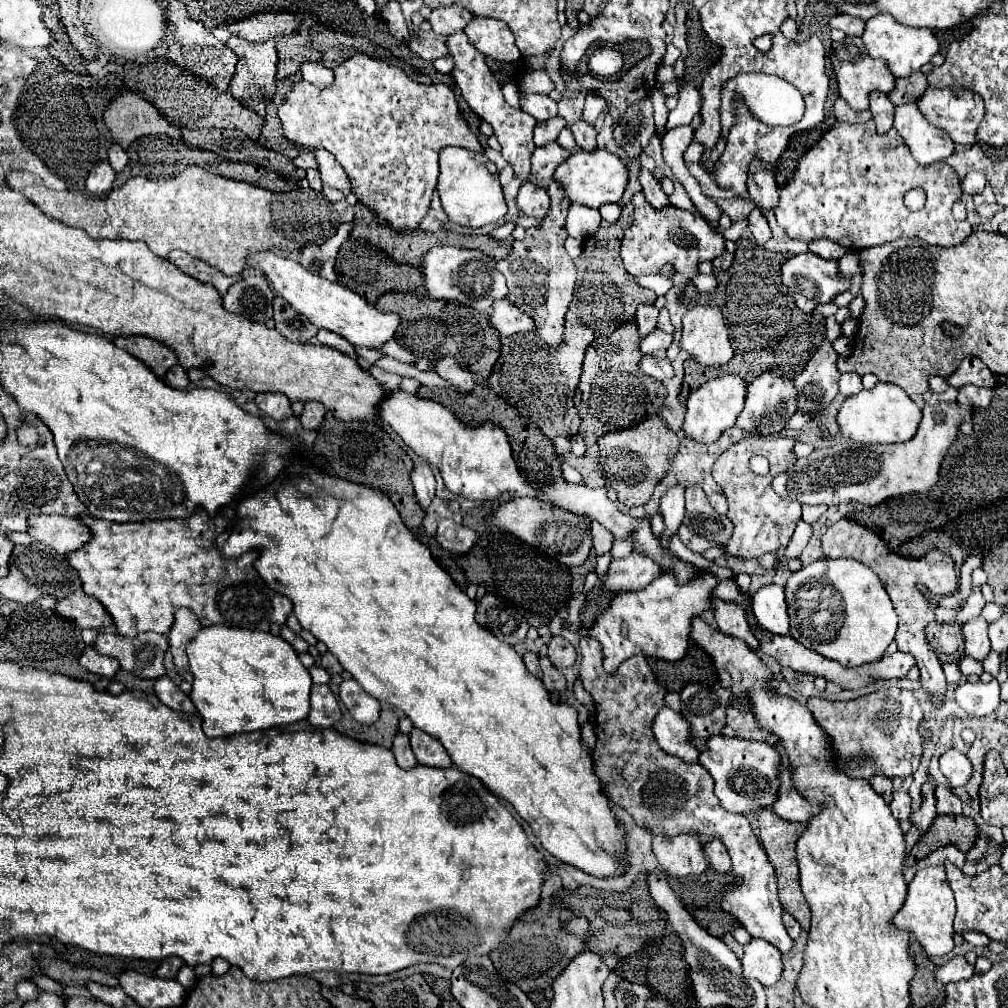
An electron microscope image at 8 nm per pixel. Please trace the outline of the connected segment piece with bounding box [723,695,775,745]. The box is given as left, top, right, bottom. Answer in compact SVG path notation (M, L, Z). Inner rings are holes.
M743 695L737 699L737 705L729 705L727 727L723 729L723 735L755 739L755 741L765 741L775 745L775 735L767 733L765 729L759 729L759 723L755 721L755 713L751 713L751 705Z

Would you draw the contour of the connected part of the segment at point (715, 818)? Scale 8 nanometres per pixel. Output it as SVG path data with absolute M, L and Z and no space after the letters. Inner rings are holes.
M581 637L579 649L581 649L581 655L583 655L583 661L579 665L579 677L581 677L583 685L585 685L585 689L593 695L593 701L595 701L595 733L597 739L595 749L593 749L593 762L595 774L601 779L605 794L611 797L611 801L615 805L623 807L635 819L635 823L639 827L649 829L653 835L673 837L673 835L697 831L699 835L707 835L707 837L713 835L713 837L721 839L727 845L731 861L733 861L731 873L741 877L741 885L727 891L727 895L723 897L721 907L727 913L731 913L753 937L761 937L761 939L769 941L781 953L791 951L793 949L793 939L789 937L787 929L781 923L783 907L781 907L779 897L777 897L777 877L775 877L773 865L769 863L767 853L761 847L761 843L757 841L749 821L745 817L741 817L741 815L731 815L725 809L721 809L719 799L713 793L713 779L707 773L707 769L703 769L703 765L685 763L679 757L667 755L655 741L653 719L659 713L659 709L665 707L667 687L657 681L657 677L653 675L647 659L641 657L641 655L623 661L623 665L617 669L615 675L607 675L605 669L603 669L601 645L593 637Z

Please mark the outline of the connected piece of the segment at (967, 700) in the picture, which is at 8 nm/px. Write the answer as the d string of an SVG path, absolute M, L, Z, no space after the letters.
M993 679L989 683L981 683L981 681L979 683L963 683L957 687L955 697L957 697L959 705L975 717L991 715L1001 703L997 679Z

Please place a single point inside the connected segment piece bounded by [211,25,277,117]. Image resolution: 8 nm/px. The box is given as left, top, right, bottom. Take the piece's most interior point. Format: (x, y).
(255, 81)

